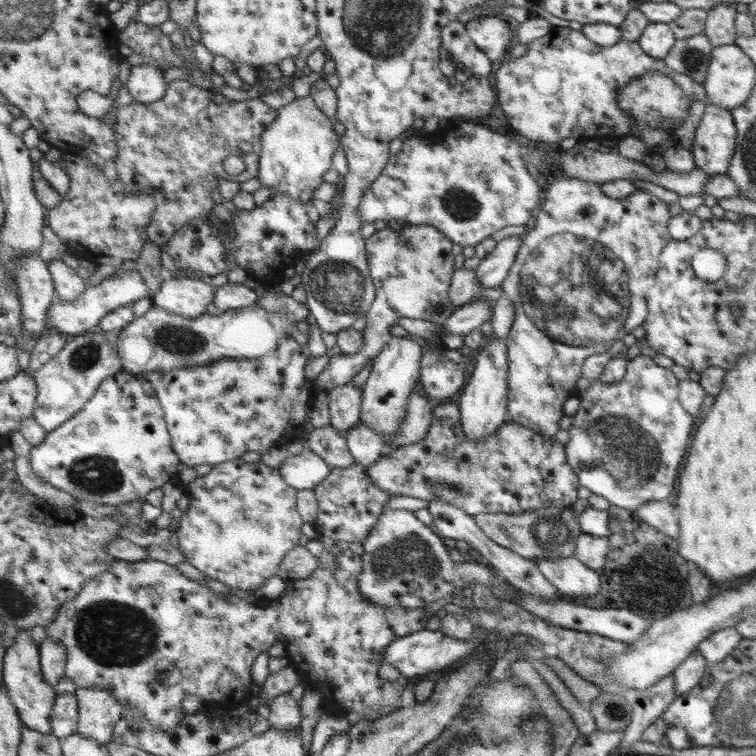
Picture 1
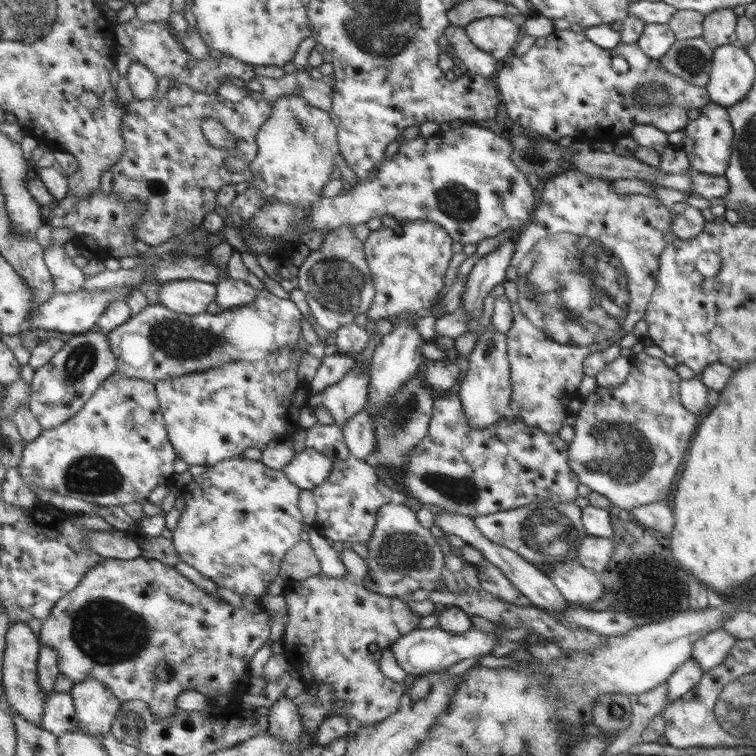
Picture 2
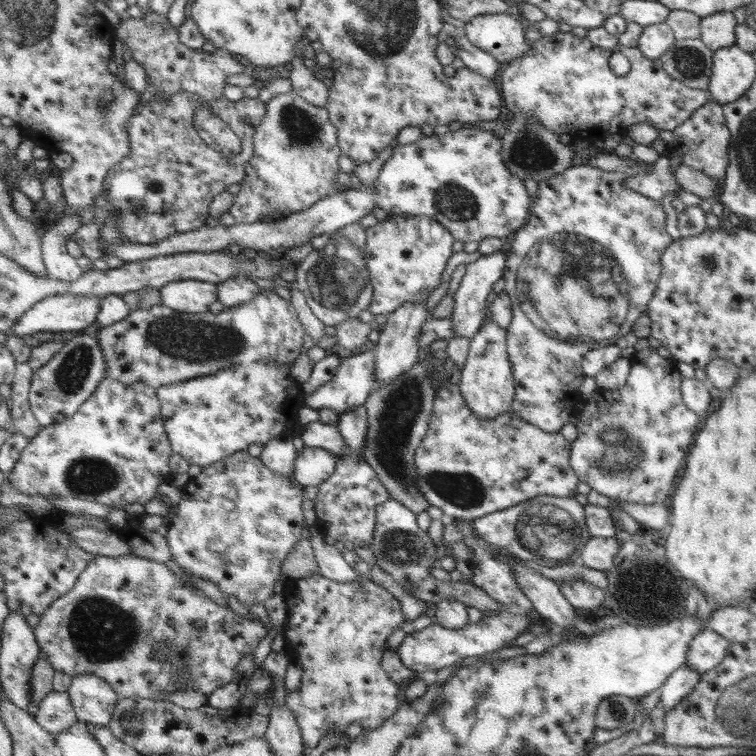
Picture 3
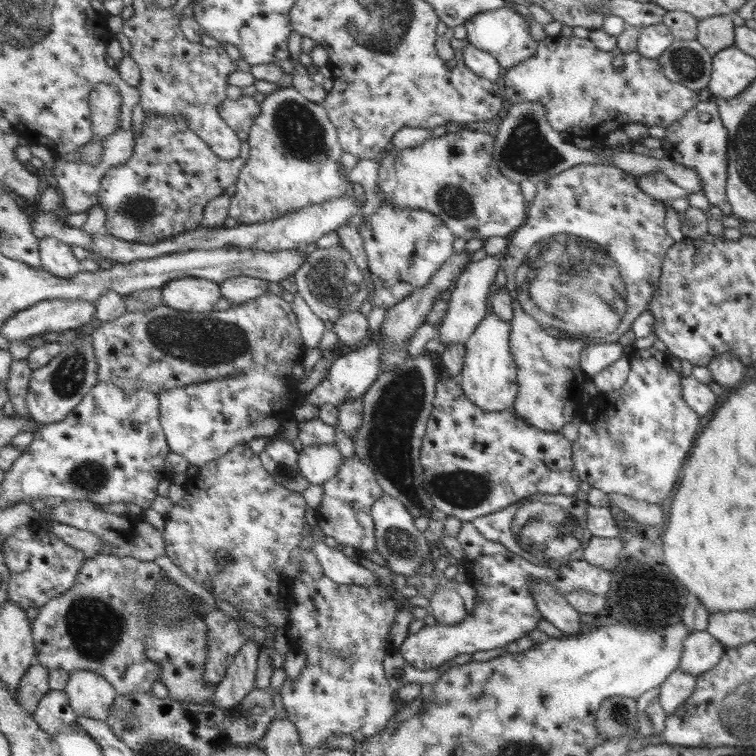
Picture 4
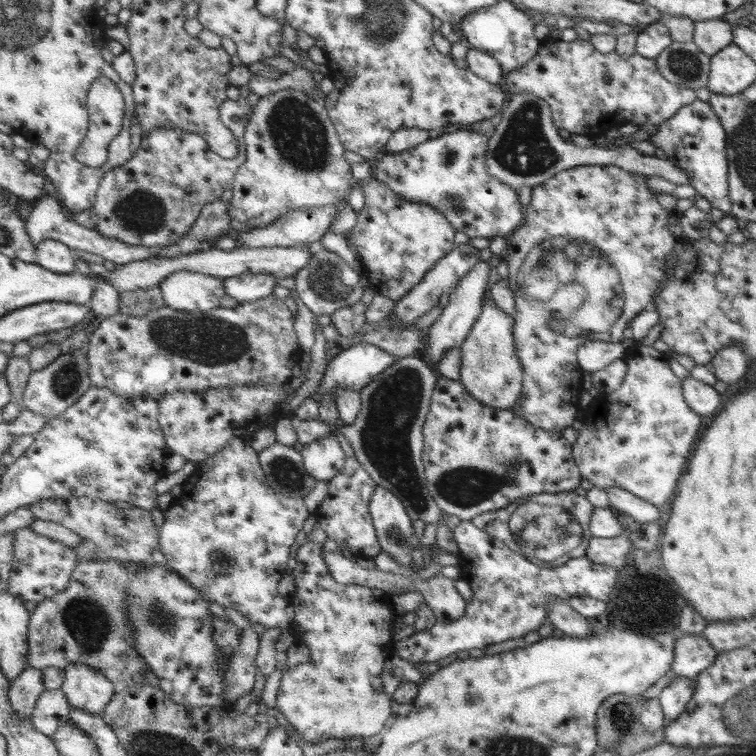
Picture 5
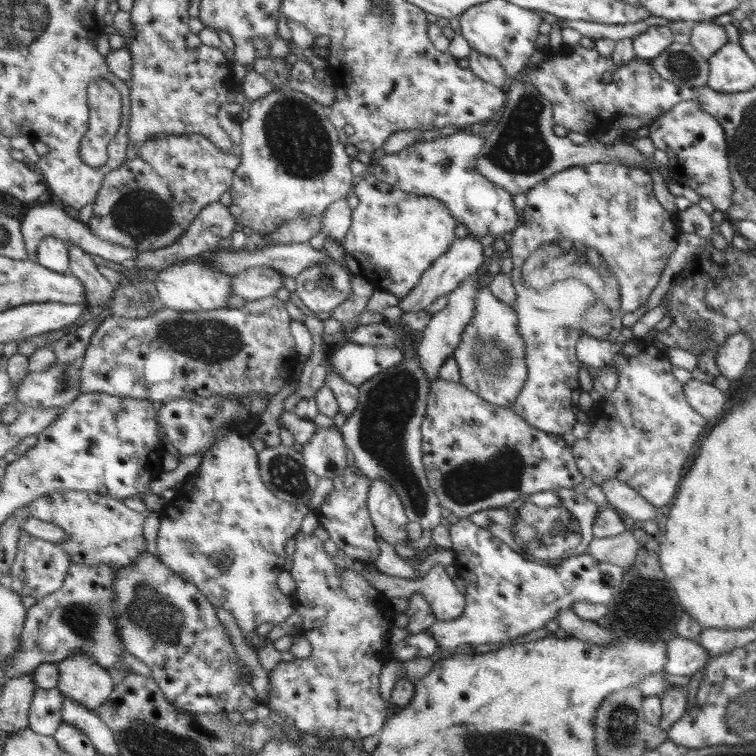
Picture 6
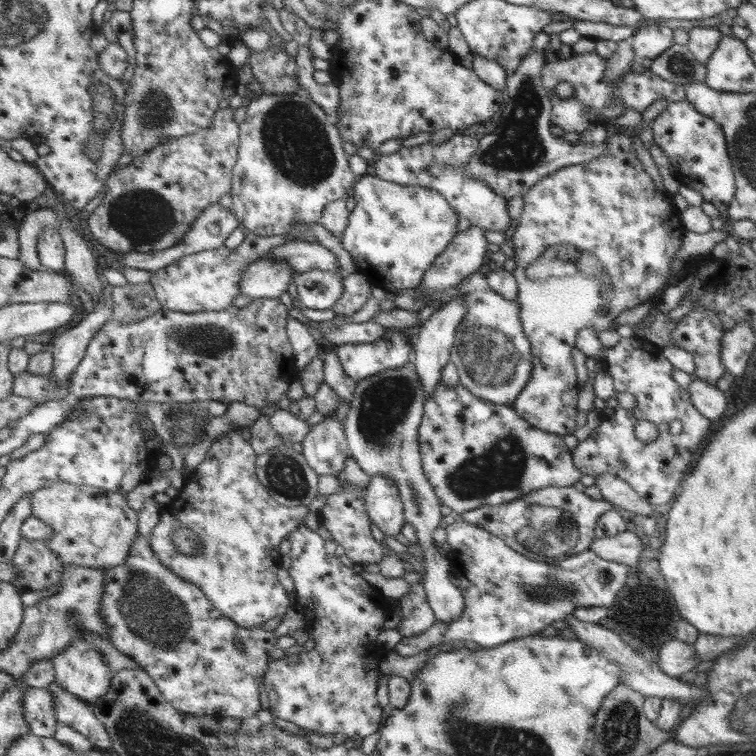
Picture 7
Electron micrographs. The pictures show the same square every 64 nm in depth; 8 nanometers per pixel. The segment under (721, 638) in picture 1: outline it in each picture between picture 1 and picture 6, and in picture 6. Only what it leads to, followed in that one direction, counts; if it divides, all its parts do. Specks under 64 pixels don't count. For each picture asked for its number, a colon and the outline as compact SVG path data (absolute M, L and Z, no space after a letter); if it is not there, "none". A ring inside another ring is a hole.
2: M709 630L701 638L697 638L697 642L693 642L689 660L695 660L697 666L701 668L701 672L705 674L707 670L719 666L725 660L725 656L729 654L733 644L735 644L735 638L729 632Z
3: M703 626L703 630L699 630L687 644L687 654L685 654L683 666L691 668L693 674L701 676L709 670L715 670L723 662L727 648L729 648L727 640L723 640L713 630Z
4: M691 632L681 644L683 646L677 670L689 674L689 678L699 678L703 672L715 668L723 654L723 646L707 632Z
5: M677 634L673 642L673 662L669 666L669 674L683 680L699 678L699 674L715 662L715 656L717 652L703 636L697 638Z
6: M669 636L665 642L665 664L663 672L673 676L693 676L699 668L703 668L707 660L707 652L699 646L699 642Z

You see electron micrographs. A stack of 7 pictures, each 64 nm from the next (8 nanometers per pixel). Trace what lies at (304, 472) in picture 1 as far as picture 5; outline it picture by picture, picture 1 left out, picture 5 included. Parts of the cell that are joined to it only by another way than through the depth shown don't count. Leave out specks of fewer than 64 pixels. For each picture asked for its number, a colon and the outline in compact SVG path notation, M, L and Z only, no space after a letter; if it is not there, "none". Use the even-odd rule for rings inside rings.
2: M305 448L301 454L295 456L293 464L289 464L289 470L285 470L285 474L293 484L301 486L303 490L315 490L333 474L335 466L337 462L333 462L329 456Z
3: M307 448L297 458L297 480L305 486L321 486L323 482L329 482L333 474L337 474L339 460L329 450L321 448Z
4: M335 442L317 444L317 446L303 446L301 450L301 472L313 484L325 484L331 478L339 476L341 468L345 466L345 456L339 452Z
5: M333 432L317 442L303 446L303 458L307 472L317 480L337 478L341 472L345 472L345 466L349 462L347 454L341 448L341 442L337 440L337 434Z

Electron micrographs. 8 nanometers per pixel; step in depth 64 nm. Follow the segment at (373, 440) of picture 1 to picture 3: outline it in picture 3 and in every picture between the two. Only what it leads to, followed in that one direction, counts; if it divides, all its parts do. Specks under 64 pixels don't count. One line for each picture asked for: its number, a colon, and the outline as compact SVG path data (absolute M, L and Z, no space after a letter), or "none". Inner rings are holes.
2: M363 410L357 416L353 416L343 426L343 434L345 434L345 442L349 444L349 452L359 460L371 462L371 456L377 448L375 424L371 420L371 410Z
3: M357 406L347 410L345 414L341 414L339 426L343 440L349 444L349 448L353 452L359 452L365 448L365 434L367 434L367 408L365 406Z

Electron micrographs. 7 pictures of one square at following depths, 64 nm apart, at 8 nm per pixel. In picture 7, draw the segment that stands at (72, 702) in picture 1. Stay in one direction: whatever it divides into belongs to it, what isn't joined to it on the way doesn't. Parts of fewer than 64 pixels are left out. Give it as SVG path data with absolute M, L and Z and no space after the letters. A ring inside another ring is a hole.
M27 688L25 698L25 720L31 728L29 734L43 736L43 738L53 738L57 734L57 714L55 714L55 700L53 692L47 688Z

